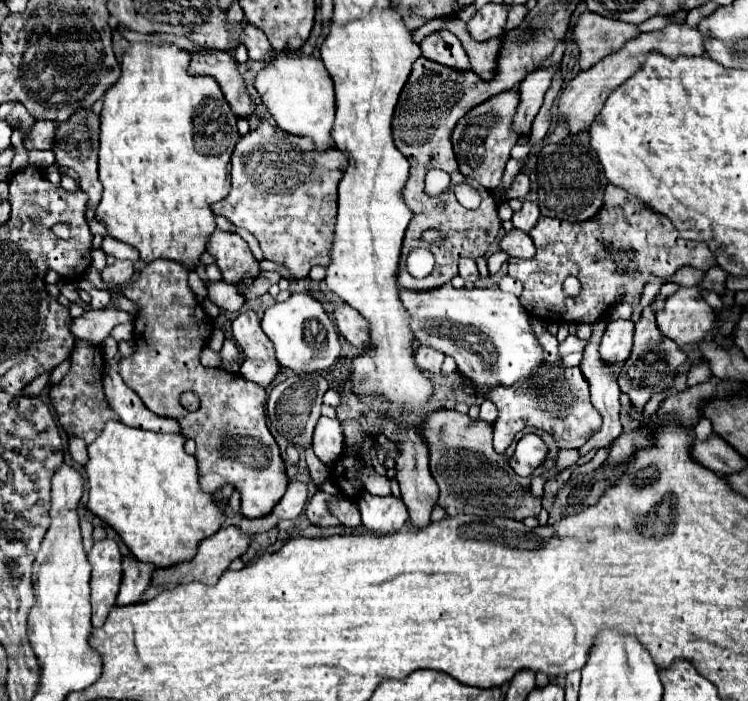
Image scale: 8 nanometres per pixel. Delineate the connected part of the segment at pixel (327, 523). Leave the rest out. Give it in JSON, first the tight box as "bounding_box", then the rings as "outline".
{"bounding_box":[305,490,339,528],"outline":[[[317,490],[315,496],[311,498],[305,514],[307,514],[307,520],[315,526],[321,526],[321,528],[331,528],[331,526],[339,526],[339,522],[335,520],[335,516],[329,514],[327,510],[327,500],[329,500],[329,494],[325,494],[323,490]]]}

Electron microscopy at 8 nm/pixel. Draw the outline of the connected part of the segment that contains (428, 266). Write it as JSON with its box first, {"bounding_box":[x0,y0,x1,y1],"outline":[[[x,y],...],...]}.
{"bounding_box":[405,248,434,278],"outline":[[[425,248],[413,249],[405,262],[407,271],[416,278],[428,276],[432,272],[434,264],[434,256]]]}

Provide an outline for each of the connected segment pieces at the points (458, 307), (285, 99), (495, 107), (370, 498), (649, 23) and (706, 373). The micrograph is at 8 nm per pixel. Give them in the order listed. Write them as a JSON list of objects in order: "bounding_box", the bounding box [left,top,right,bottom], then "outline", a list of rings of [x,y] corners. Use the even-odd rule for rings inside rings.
[{"bounding_box":[401,284,543,406],"outline":[[[445,284],[443,288],[435,288],[431,292],[407,292],[401,288],[401,300],[405,308],[411,314],[411,328],[415,332],[415,338],[421,344],[433,346],[441,350],[443,354],[449,354],[457,362],[457,370],[477,384],[479,394],[475,404],[480,406],[495,386],[513,386],[515,382],[527,380],[533,374],[539,372],[539,366],[543,366],[543,346],[539,344],[531,324],[529,314],[521,306],[519,298],[515,294],[505,294],[499,288],[453,288],[451,284]]]},{"bounding_box":[255,54,335,152],"outline":[[[279,54],[257,74],[255,88],[281,130],[295,136],[311,138],[317,152],[333,148],[331,128],[335,120],[335,92],[333,80],[319,58],[291,58],[291,54]]]},{"bounding_box":[453,90,519,190],"outline":[[[505,90],[497,96],[491,96],[483,104],[475,106],[471,112],[467,112],[453,130],[453,150],[457,156],[459,172],[465,178],[477,180],[487,190],[497,190],[501,184],[501,176],[505,172],[505,164],[509,160],[509,150],[519,142],[519,134],[511,128],[513,116],[519,106],[519,92],[517,90]]]},{"bounding_box":[357,492,409,534],"outline":[[[363,492],[357,500],[357,506],[361,510],[363,528],[377,534],[399,532],[409,518],[405,504],[393,496],[379,498],[369,492]]]},{"bounding_box":[639,15,675,33],"outline":[[[655,15],[643,22],[642,24],[640,24],[639,30],[641,33],[661,30],[673,22],[675,22],[675,20],[671,16]]]},{"bounding_box":[687,358,711,386],"outline":[[[701,358],[701,362],[699,362],[699,364],[693,364],[693,366],[691,366],[687,386],[691,386],[691,384],[699,384],[699,382],[707,382],[709,378],[711,378],[709,364],[707,364],[707,360],[703,360],[703,358]]]}]

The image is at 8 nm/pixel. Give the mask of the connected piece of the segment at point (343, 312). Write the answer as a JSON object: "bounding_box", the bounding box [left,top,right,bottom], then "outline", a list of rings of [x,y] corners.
{"bounding_box":[333,304,369,348],"outline":[[[335,304],[333,308],[333,320],[335,326],[339,330],[339,334],[351,342],[357,348],[365,348],[369,342],[369,334],[367,334],[367,322],[361,318],[361,314],[357,310],[353,310],[347,304]]]}

